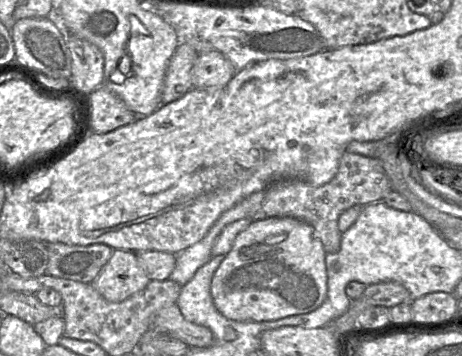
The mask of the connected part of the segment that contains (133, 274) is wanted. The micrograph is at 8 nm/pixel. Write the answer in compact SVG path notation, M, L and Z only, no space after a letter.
M113 250L111 258L91 285L107 301L122 302L144 289L150 281L136 253Z

